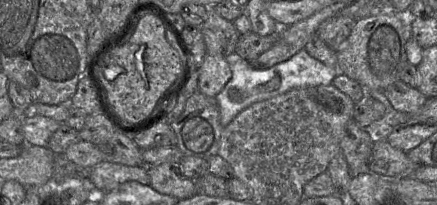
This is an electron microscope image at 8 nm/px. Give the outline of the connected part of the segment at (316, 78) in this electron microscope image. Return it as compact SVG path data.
M302 49L288 60L278 63L269 69L256 70L249 61L233 57L230 61L232 77L221 92L215 97L220 111L220 122L225 128L241 111L250 105L296 88L330 85L339 73L337 68L329 67L313 58L306 49Z

